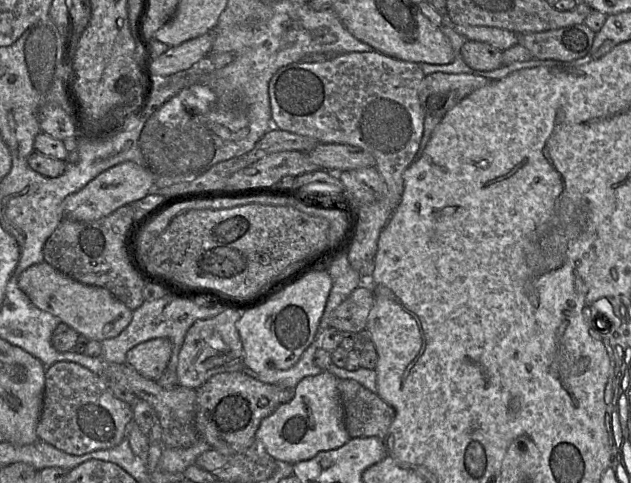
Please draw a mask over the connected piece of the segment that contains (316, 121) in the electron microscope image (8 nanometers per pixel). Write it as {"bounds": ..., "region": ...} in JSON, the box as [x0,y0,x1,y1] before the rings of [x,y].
{"bounds":[269,51,425,290],"region":[[[377,51],[371,52],[352,52],[334,55],[333,58],[324,62],[307,63],[307,62],[294,62],[287,66],[280,68],[269,82],[269,99],[272,117],[272,126],[276,129],[291,132],[301,136],[306,136],[315,139],[319,144],[345,144],[354,147],[359,147],[370,154],[375,159],[375,168],[383,177],[386,186],[386,196],[373,203],[369,204],[357,204],[359,209],[359,220],[357,228],[353,234],[353,242],[347,251],[347,256],[351,267],[359,273],[361,277],[361,285],[371,290],[371,275],[374,271],[374,258],[378,249],[378,239],[381,231],[387,224],[389,218],[397,209],[404,190],[403,173],[407,167],[416,159],[417,152],[420,147],[420,142],[423,136],[425,114],[422,110],[419,101],[419,87],[424,79],[425,74],[420,68],[420,65],[413,62],[406,62],[398,60],[396,58],[384,55]]]}

